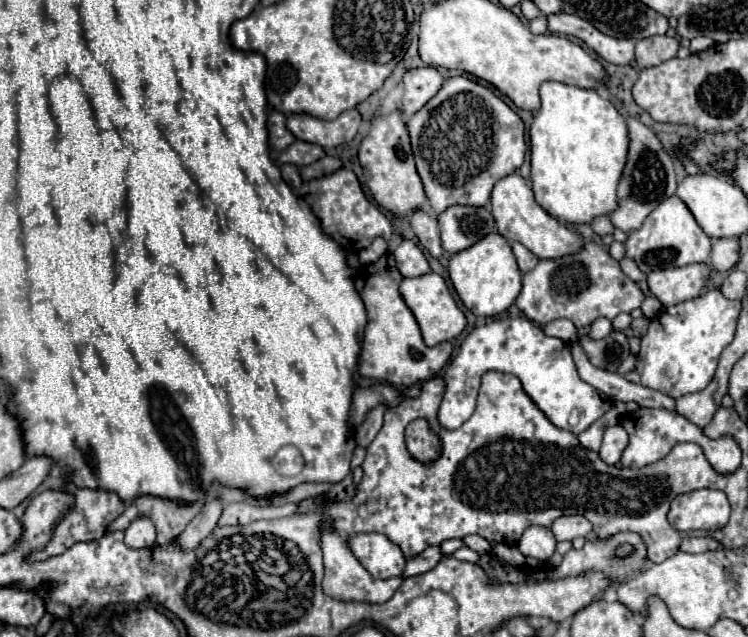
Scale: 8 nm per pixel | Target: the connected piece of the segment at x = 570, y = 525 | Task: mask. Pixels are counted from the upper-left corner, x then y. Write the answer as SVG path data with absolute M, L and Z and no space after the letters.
M583 515L559 517L553 521L551 531L557 541L571 541L575 537L587 537L587 533L591 531L591 523Z

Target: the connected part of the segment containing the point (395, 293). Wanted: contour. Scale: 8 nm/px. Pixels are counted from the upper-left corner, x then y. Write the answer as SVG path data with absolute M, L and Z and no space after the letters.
M393 253L383 255L373 265L361 267L361 271L355 275L355 287L359 289L359 295L367 309L367 325L361 343L357 371L359 375L369 379L389 381L397 387L409 387L417 381L425 381L427 377L437 375L445 367L445 363L451 357L451 343L441 343L435 347L427 347L423 343L417 321L399 293L401 279L403 277L395 267Z

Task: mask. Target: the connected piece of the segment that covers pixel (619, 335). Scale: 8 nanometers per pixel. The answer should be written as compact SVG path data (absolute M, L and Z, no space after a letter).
M611 331L603 339L591 339L589 335L583 335L579 339L579 345L587 353L589 361L605 371L617 371L617 367L627 359L629 341L623 331Z

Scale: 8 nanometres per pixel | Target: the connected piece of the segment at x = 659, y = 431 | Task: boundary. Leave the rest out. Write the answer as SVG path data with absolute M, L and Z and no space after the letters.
M637 409L631 415L625 415L623 421L619 421L619 425L623 425L623 429L629 433L629 445L625 447L623 455L621 455L621 465L623 467L643 467L643 465L653 465L655 461L661 461L663 457L667 457L667 453L671 453L671 449L677 443L697 443L701 445L707 435L693 425L691 421L687 421L681 415L673 415L665 409Z

